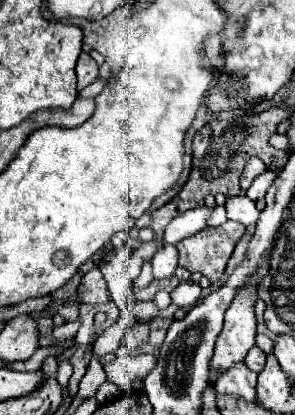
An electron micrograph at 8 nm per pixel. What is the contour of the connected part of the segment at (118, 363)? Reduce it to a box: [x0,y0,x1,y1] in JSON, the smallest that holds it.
[106,354,156,392]

